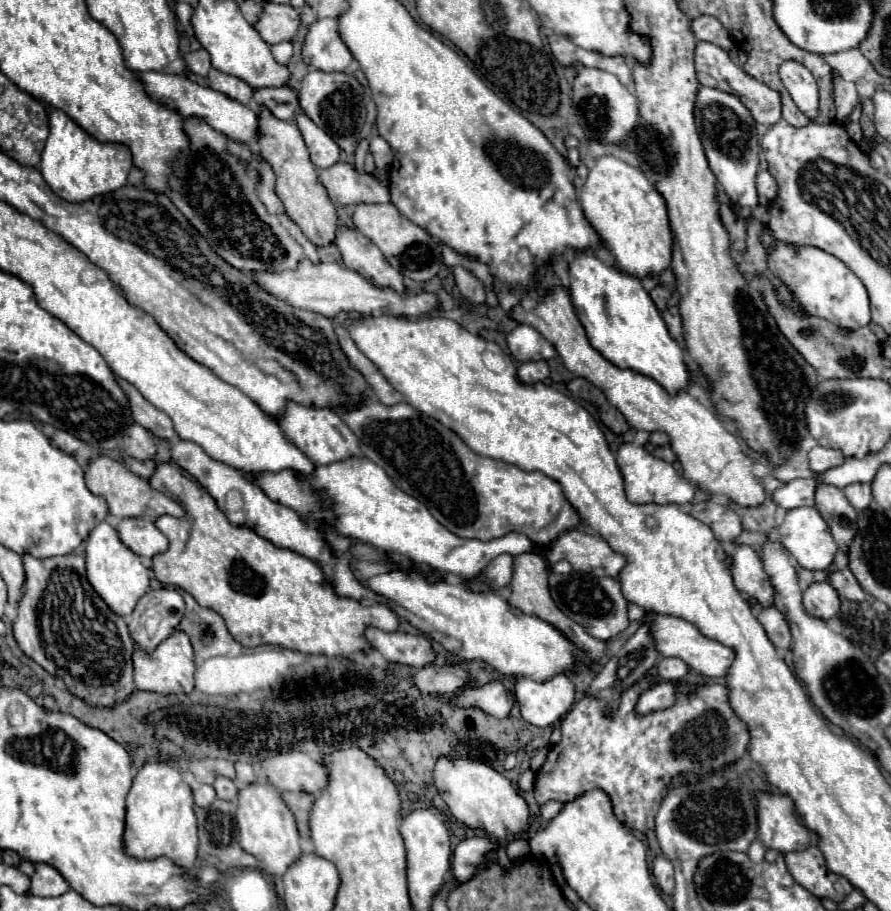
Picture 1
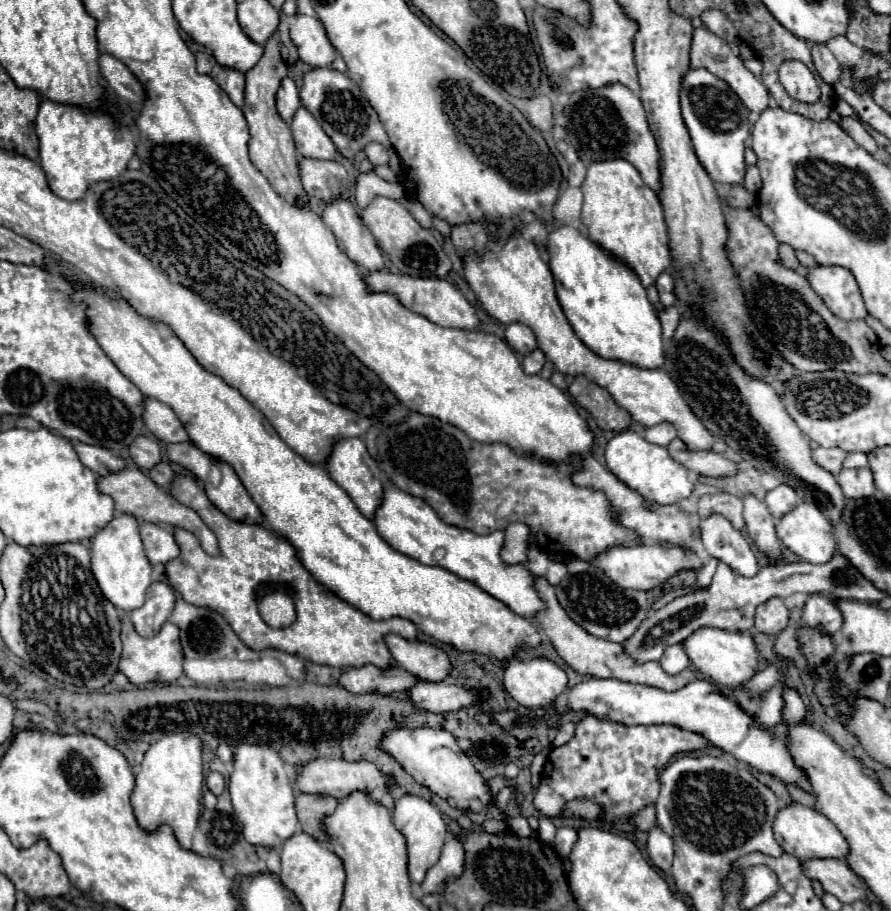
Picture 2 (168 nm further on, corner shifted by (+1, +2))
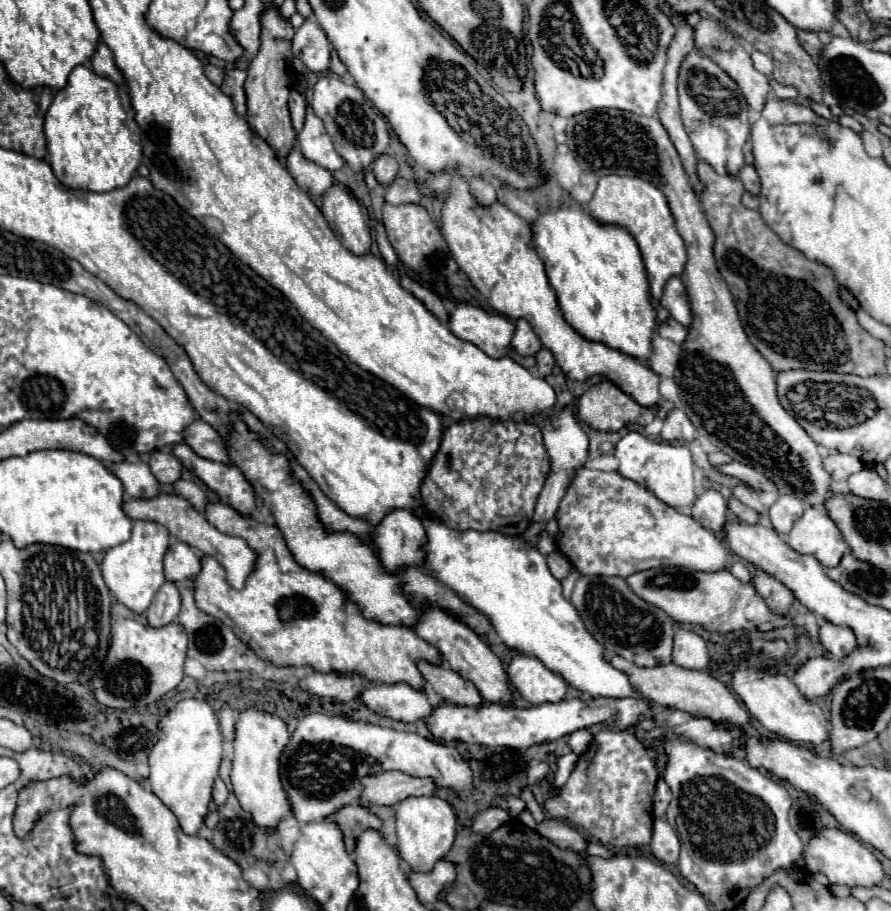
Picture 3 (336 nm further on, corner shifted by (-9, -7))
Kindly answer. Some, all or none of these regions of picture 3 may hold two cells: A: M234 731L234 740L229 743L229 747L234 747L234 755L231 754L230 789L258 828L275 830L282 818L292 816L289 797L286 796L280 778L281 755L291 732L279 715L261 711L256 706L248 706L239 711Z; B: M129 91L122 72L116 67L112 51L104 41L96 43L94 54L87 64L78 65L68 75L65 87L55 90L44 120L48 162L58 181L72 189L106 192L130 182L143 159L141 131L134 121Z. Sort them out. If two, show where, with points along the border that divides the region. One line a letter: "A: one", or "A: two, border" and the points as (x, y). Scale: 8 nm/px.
A: one
B: two, border (89, 63), (90, 67), (97, 74), (106, 76), (118, 84), (124, 84)

